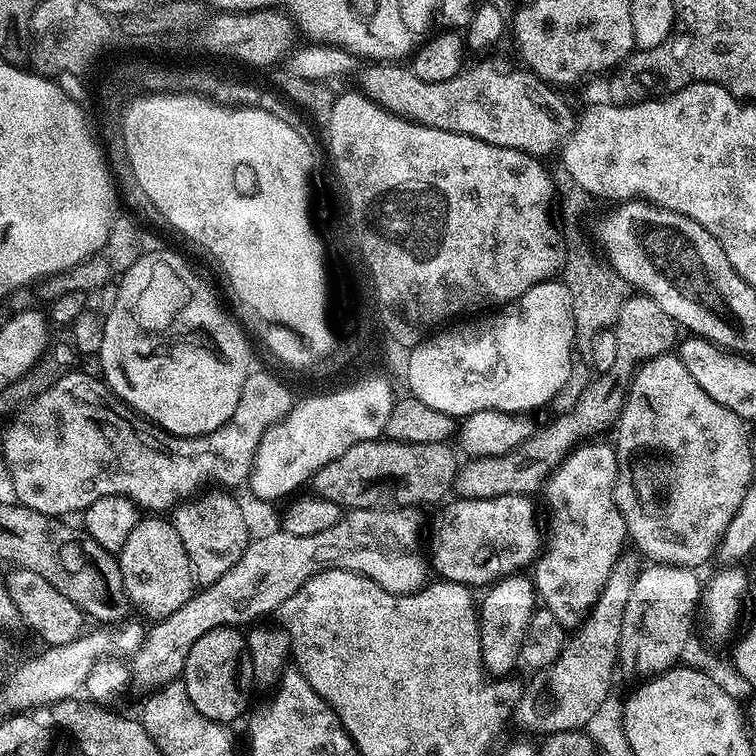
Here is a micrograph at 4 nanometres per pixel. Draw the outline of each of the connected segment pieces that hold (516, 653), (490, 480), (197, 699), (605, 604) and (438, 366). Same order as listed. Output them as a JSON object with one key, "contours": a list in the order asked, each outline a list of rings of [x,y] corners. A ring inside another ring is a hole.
{"contours":[[[[527,575],[506,576],[487,589],[484,601],[478,604],[478,623],[480,625],[480,663],[485,673],[492,678],[504,676],[512,667],[517,667],[520,659],[522,638],[526,626],[538,604],[533,581]]],[[[632,294],[622,306],[621,313],[614,325],[618,338],[618,355],[614,357],[614,366],[599,373],[588,384],[588,389],[576,400],[569,412],[561,414],[548,425],[537,427],[536,432],[522,446],[506,450],[497,456],[474,456],[465,459],[456,469],[450,485],[451,491],[461,500],[481,500],[498,498],[506,494],[536,494],[543,489],[549,476],[557,466],[568,457],[568,453],[581,444],[591,441],[599,432],[613,427],[620,419],[624,408],[624,399],[628,396],[628,385],[632,383],[637,368],[655,356],[663,356],[673,351],[677,343],[678,325],[670,319],[666,310],[658,306],[649,296]],[[673,343],[673,344],[672,344]],[[465,463],[465,464],[464,464]]],[[[233,626],[215,628],[202,634],[202,638],[198,638],[198,642],[194,642],[194,646],[190,646],[190,654],[186,654],[186,666],[182,679],[186,686],[186,694],[190,698],[190,702],[194,702],[198,714],[206,714],[206,718],[219,724],[231,725],[231,720],[238,719],[247,710],[248,688],[253,687],[252,667],[248,657],[248,642],[245,633],[239,627]]],[[[621,551],[616,565],[610,570],[610,578],[606,578],[606,586],[602,586],[602,594],[594,602],[594,606],[583,617],[584,625],[576,633],[569,635],[564,641],[564,648],[549,668],[539,669],[536,676],[524,688],[520,701],[516,704],[516,720],[524,728],[532,732],[547,734],[550,732],[574,732],[584,730],[598,706],[605,702],[613,691],[612,675],[618,672],[618,655],[620,652],[620,634],[622,632],[622,614],[626,610],[626,602],[630,598],[630,586],[634,586],[636,575],[640,573],[642,560],[635,551]]],[[[559,279],[543,280],[491,314],[448,327],[415,344],[406,361],[407,391],[442,414],[463,418],[478,410],[528,412],[550,403],[572,376],[574,317],[570,291]]]]}

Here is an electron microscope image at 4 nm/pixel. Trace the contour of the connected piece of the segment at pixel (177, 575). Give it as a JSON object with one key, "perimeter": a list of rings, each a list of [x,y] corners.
{"perimeter":[[[148,514],[145,517],[145,520],[144,517],[137,519],[134,530],[130,530],[130,534],[126,534],[126,542],[118,554],[118,559],[122,570],[122,586],[126,586],[129,605],[135,611],[137,608],[142,615],[149,616],[149,621],[155,622],[174,614],[174,610],[178,610],[190,599],[194,591],[194,581],[186,546],[182,546],[182,538],[178,538],[171,519],[160,514]]]}

